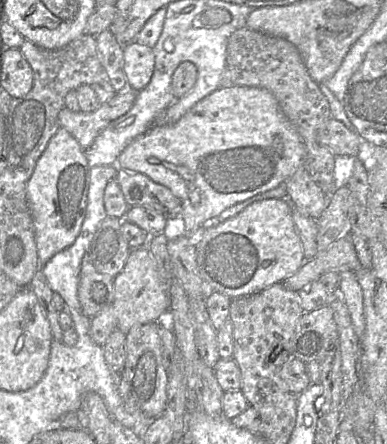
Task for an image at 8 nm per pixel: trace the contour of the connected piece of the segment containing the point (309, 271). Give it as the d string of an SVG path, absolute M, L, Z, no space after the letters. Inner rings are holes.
M349 233L337 238L327 249L305 260L301 267L281 283L289 290L298 292L331 270L360 270L354 244Z

